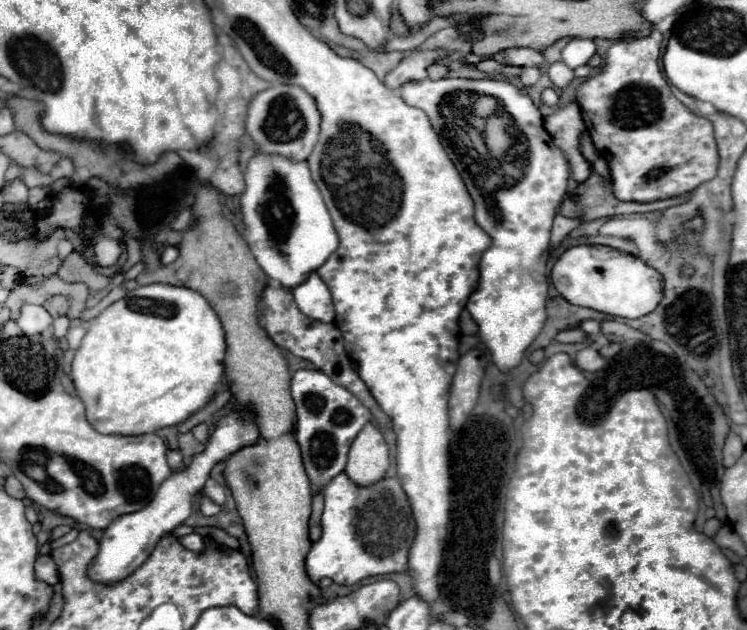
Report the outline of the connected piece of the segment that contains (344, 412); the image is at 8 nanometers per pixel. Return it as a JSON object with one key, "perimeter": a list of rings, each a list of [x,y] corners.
{"perimeter":[[[300,369],[292,373],[292,397],[296,403],[296,441],[302,449],[302,461],[312,489],[318,491],[344,471],[350,443],[372,419],[372,413],[346,387],[338,385],[318,369]]]}

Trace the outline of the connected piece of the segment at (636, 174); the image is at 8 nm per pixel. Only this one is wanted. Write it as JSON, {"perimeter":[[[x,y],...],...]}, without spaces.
{"perimeter":[[[660,31],[642,39],[616,41],[600,71],[576,91],[586,129],[608,161],[614,195],[622,201],[650,203],[678,197],[716,177],[718,149],[712,123],[688,111],[670,91],[658,67],[660,43]]]}

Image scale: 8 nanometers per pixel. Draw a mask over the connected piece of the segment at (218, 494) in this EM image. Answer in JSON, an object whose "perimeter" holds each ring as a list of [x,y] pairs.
{"perimeter":[[[208,479],[208,481],[206,481],[202,493],[204,493],[206,497],[210,497],[210,499],[212,499],[214,503],[218,503],[218,505],[224,503],[224,487],[218,485],[214,479]]]}

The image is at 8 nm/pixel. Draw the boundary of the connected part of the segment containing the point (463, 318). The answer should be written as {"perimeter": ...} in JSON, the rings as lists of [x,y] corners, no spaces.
{"perimeter":[[[462,311],[462,315],[460,315],[460,333],[462,333],[462,335],[474,335],[476,331],[478,331],[478,327],[476,327],[476,323],[472,321],[470,313],[468,313],[468,311]]]}

